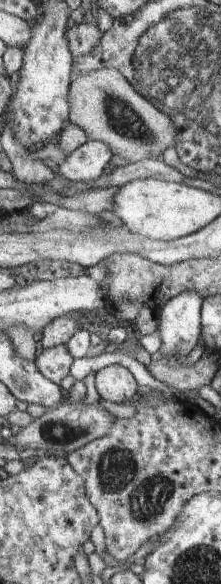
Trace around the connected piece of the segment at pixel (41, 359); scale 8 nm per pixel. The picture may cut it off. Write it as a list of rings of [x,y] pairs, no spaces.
[[[59,345],[53,348],[42,348],[36,355],[35,363],[39,372],[55,384],[61,384],[72,370],[73,358],[66,345]]]

